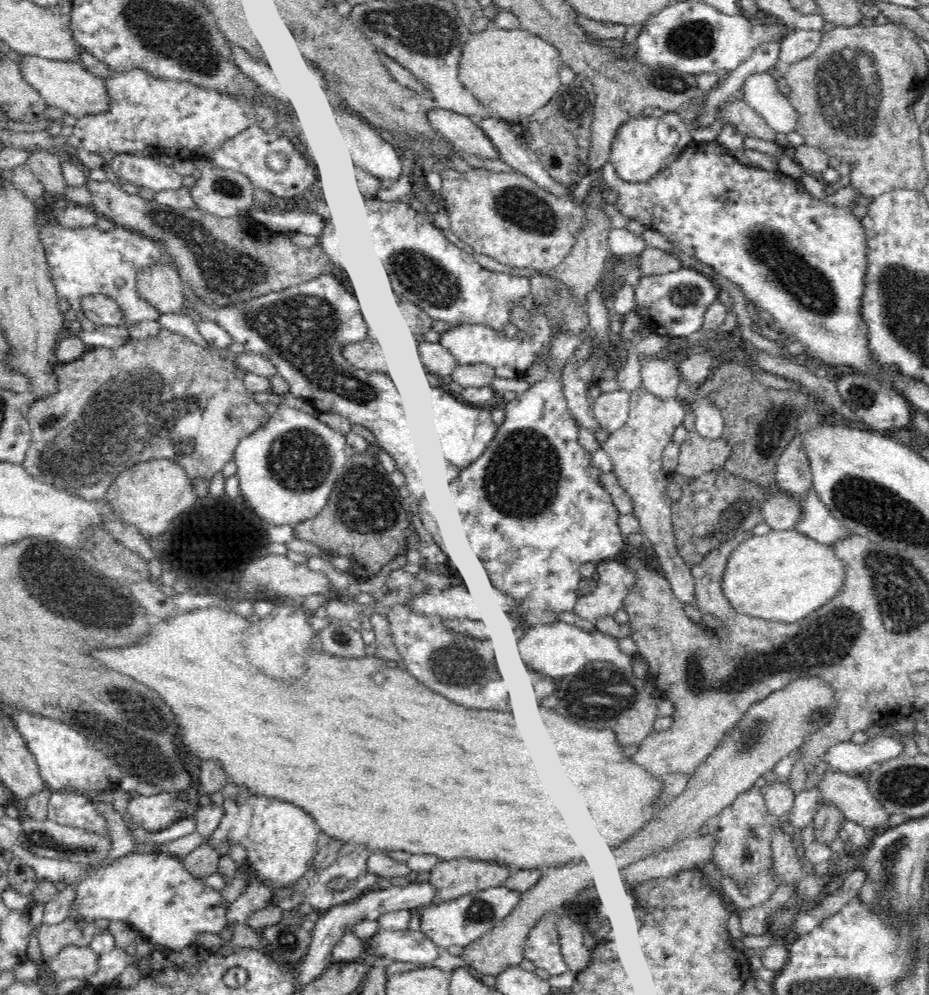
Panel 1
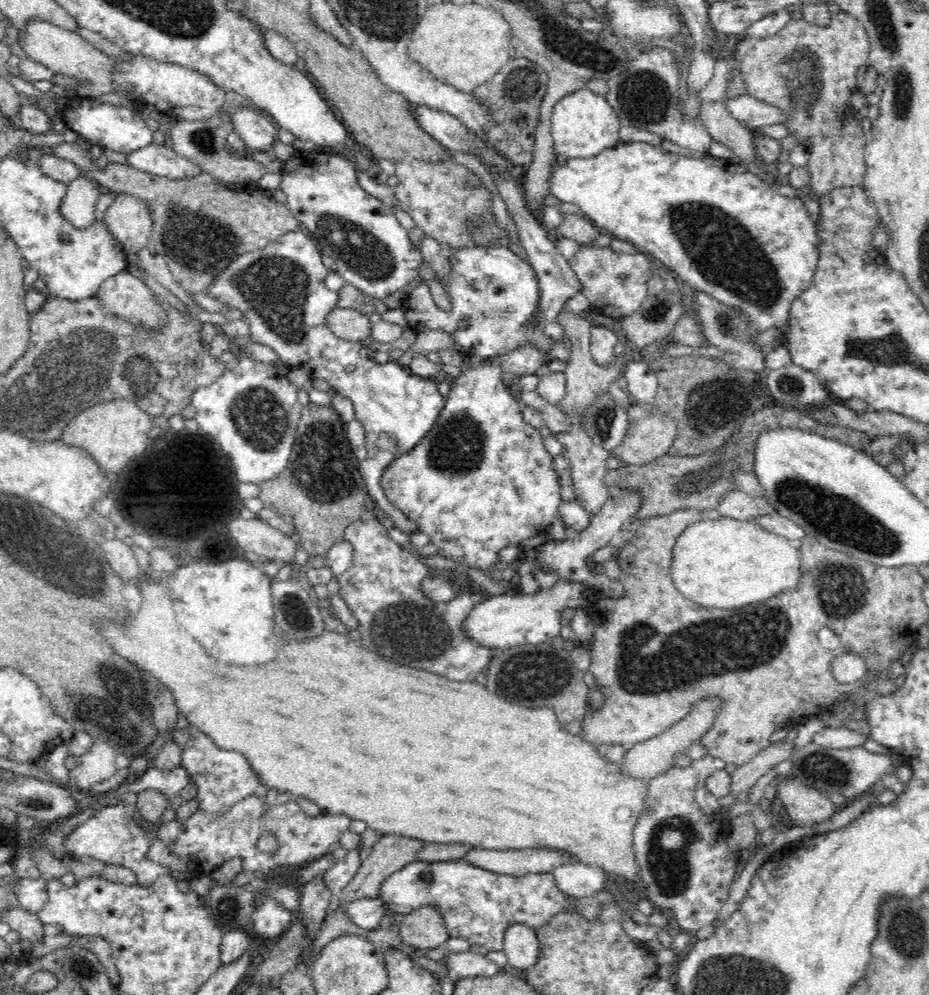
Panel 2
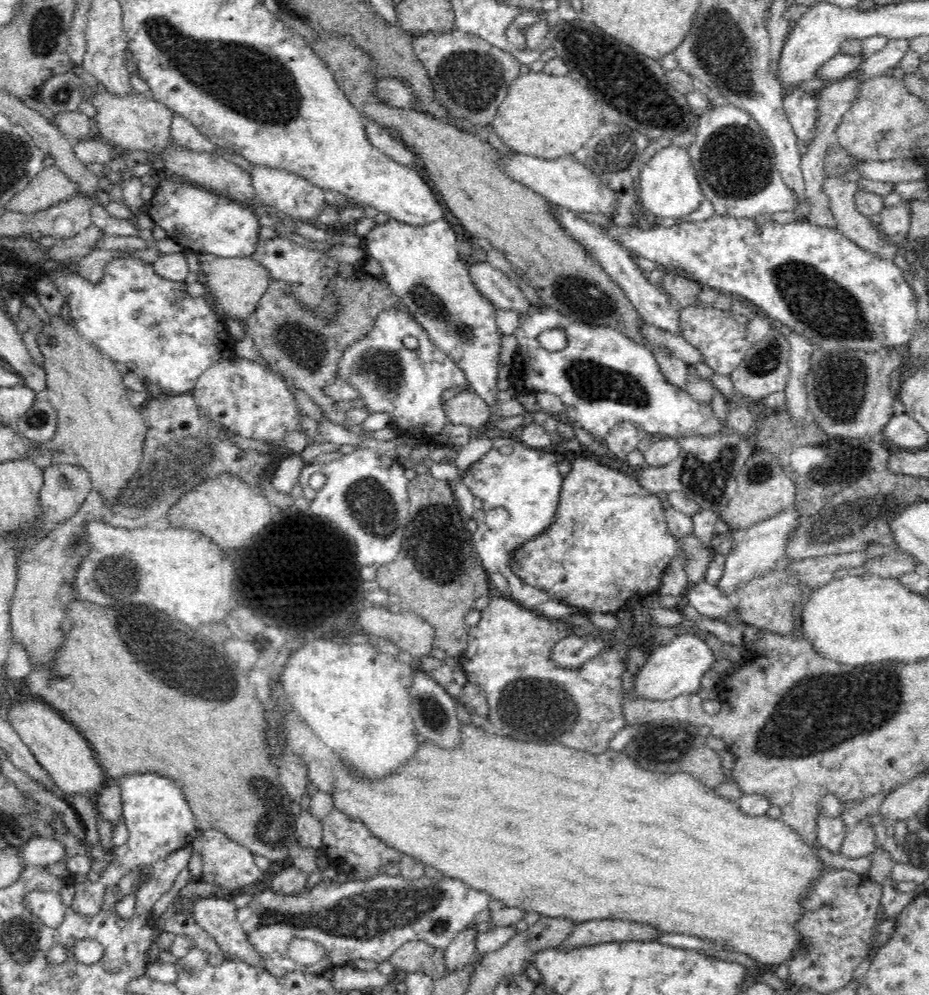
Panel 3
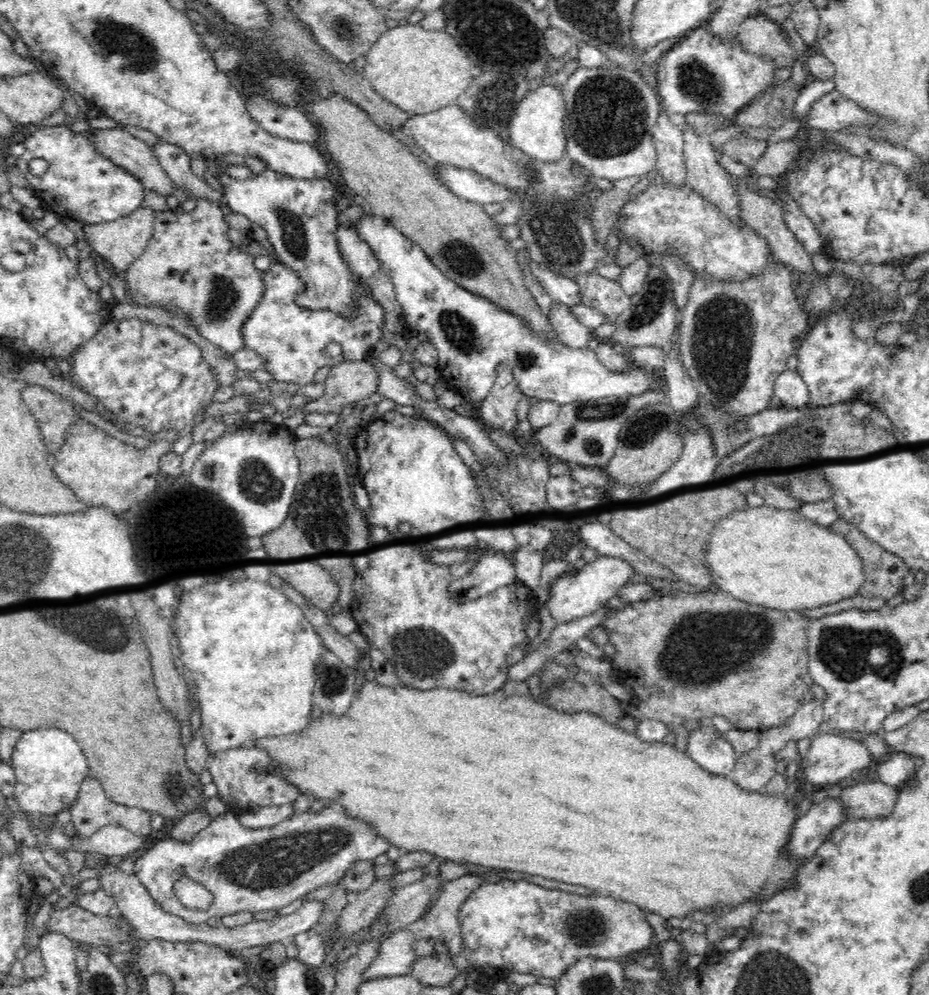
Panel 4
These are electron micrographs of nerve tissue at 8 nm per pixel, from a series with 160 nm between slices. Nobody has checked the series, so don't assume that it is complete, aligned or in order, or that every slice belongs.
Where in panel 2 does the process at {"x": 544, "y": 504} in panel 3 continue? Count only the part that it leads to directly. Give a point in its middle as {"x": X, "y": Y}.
{"x": 283, "y": 292}

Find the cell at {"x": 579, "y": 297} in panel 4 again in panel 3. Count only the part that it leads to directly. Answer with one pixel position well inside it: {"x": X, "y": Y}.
{"x": 654, "y": 307}

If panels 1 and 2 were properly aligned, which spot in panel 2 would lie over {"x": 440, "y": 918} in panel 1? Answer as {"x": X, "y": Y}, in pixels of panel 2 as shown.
{"x": 375, "y": 884}

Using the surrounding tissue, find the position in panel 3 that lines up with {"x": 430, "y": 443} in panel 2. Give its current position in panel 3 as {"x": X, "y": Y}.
{"x": 541, "y": 518}

